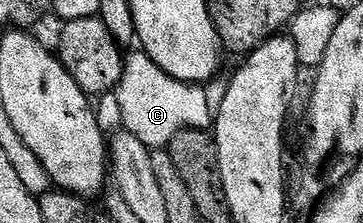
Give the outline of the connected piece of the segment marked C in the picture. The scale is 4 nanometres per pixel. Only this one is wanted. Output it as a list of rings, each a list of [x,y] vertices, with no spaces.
[[[142,51],[128,52],[125,57],[125,87],[115,90],[117,103],[121,103],[122,128],[133,133],[148,149],[167,149],[173,135],[186,129],[210,130],[213,125],[213,101],[207,98],[203,85],[190,85],[173,79],[149,55]]]

